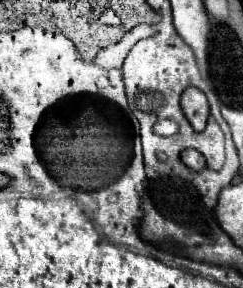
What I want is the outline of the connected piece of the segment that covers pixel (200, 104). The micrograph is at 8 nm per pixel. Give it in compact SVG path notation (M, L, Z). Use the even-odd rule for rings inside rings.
M187 88L181 96L181 108L195 130L203 130L209 118L207 96L199 88Z

